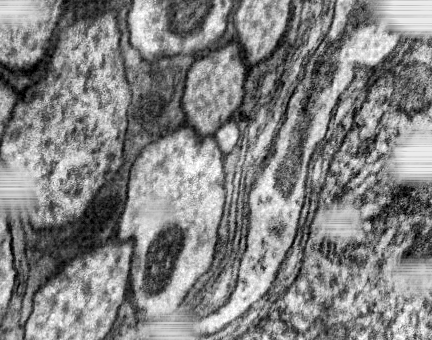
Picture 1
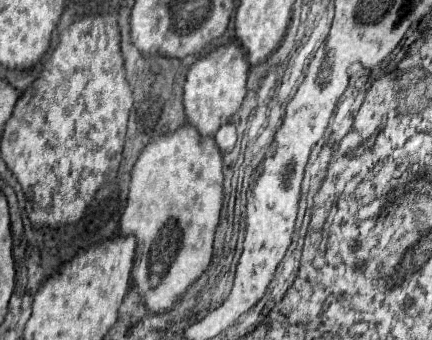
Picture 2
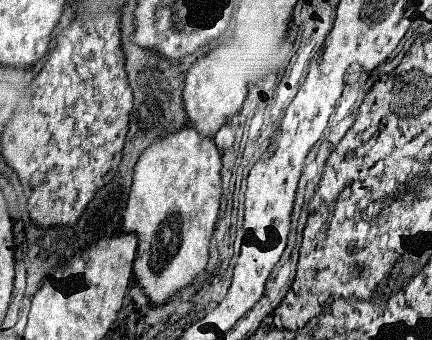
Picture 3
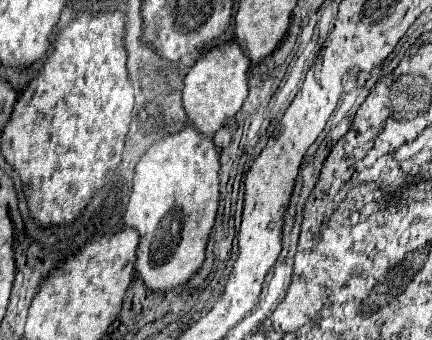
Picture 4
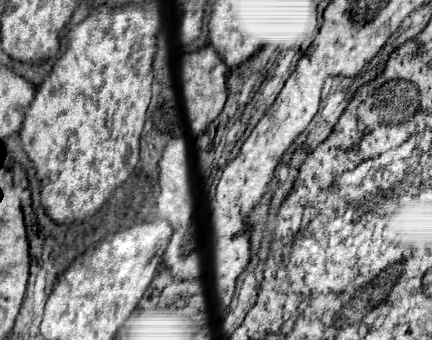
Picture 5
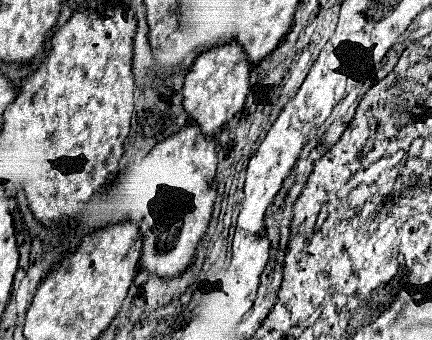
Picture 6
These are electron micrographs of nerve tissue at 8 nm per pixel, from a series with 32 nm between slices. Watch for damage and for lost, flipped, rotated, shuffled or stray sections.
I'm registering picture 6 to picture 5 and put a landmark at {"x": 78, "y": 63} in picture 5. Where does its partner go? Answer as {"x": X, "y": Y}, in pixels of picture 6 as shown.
{"x": 61, "y": 66}

